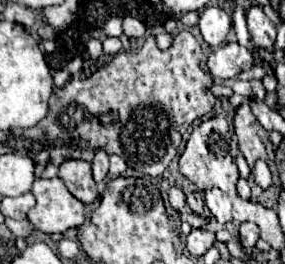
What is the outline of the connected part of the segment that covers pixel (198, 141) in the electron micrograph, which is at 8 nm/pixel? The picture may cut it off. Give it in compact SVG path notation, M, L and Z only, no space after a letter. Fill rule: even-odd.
M213 117L209 121L203 121L197 129L193 129L183 155L179 157L179 169L181 173L197 185L197 189L205 191L211 187L219 187L223 193L235 197L235 183L239 179L237 165L235 165L235 155L239 153L237 141L229 131L229 123L225 117Z

